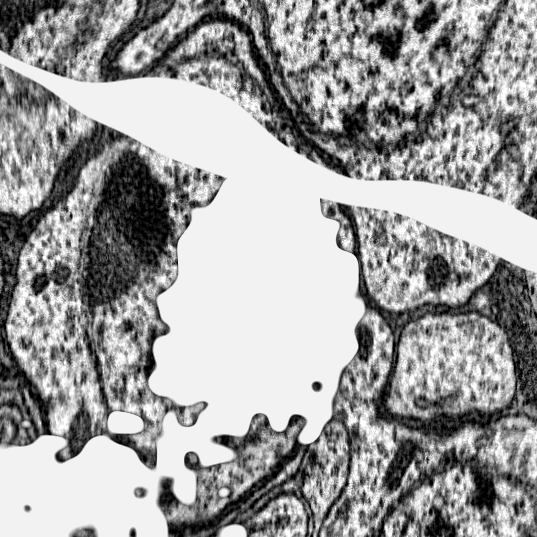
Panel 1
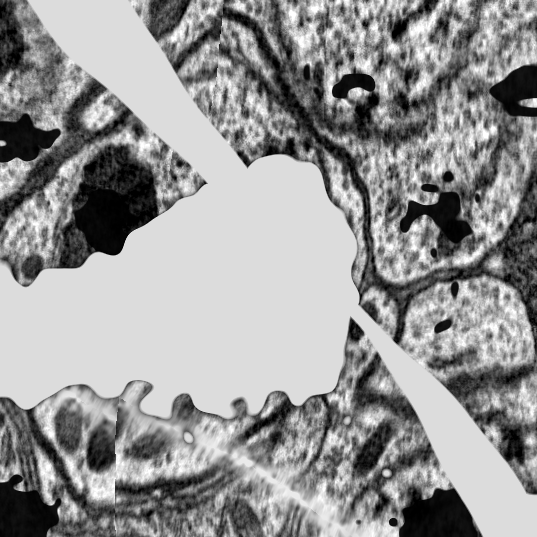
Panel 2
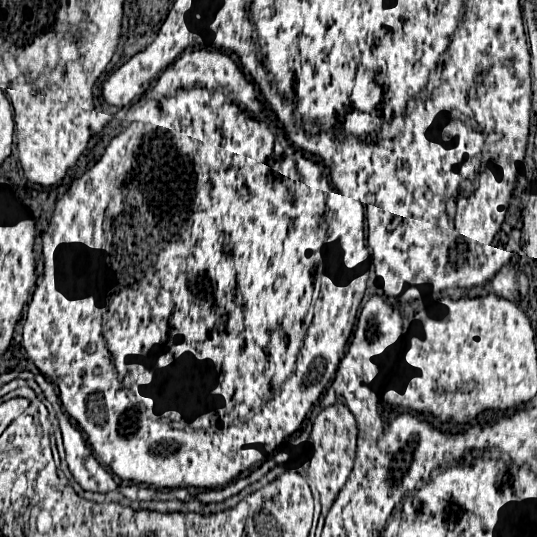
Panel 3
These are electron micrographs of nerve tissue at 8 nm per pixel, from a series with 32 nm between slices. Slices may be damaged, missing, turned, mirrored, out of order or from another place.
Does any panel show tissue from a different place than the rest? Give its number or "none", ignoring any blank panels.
none

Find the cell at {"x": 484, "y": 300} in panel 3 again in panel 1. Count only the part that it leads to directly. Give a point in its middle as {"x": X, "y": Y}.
{"x": 454, "y": 364}

